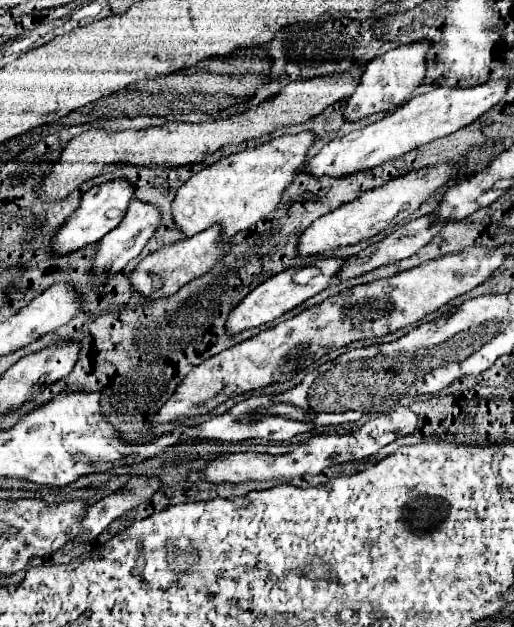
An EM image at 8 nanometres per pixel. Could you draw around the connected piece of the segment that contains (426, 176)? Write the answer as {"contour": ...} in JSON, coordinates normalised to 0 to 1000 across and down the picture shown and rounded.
{"contour":[[[856,262],[844,268],[825,268],[825,271],[767,284],[739,300],[704,306],[693,319],[665,325],[661,332],[611,351],[584,376],[576,402],[584,408],[619,408],[626,402],[638,402],[638,399],[650,399],[661,392],[681,392],[681,389],[704,386],[712,380],[724,380],[724,376],[739,373],[743,367],[767,364],[786,348],[798,348],[798,341],[809,338],[813,329],[844,309],[844,303],[852,303],[856,297],[868,297],[883,268],[887,268],[883,262]]]}

